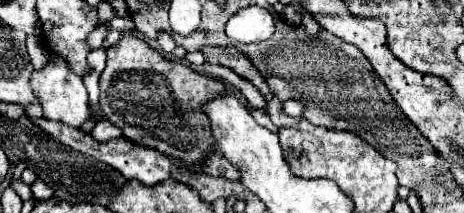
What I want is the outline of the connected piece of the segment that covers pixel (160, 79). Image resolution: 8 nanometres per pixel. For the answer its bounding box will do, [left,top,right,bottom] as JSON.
[100,34,224,164]

